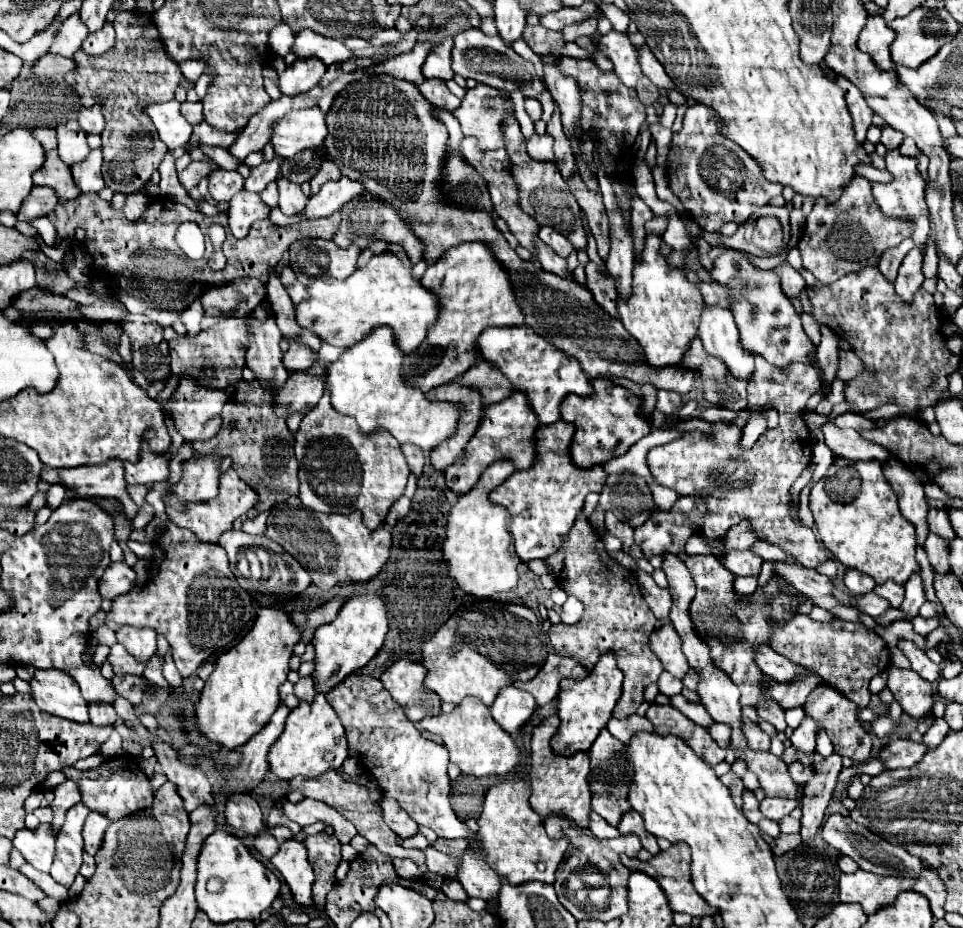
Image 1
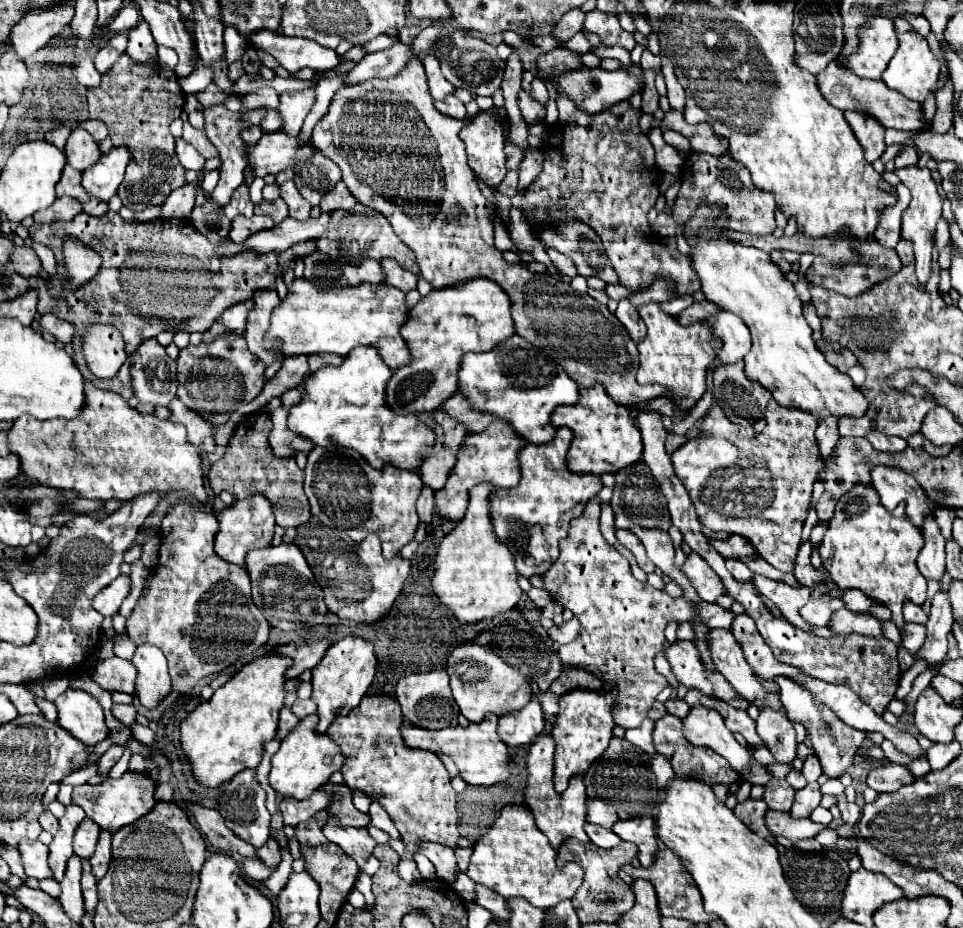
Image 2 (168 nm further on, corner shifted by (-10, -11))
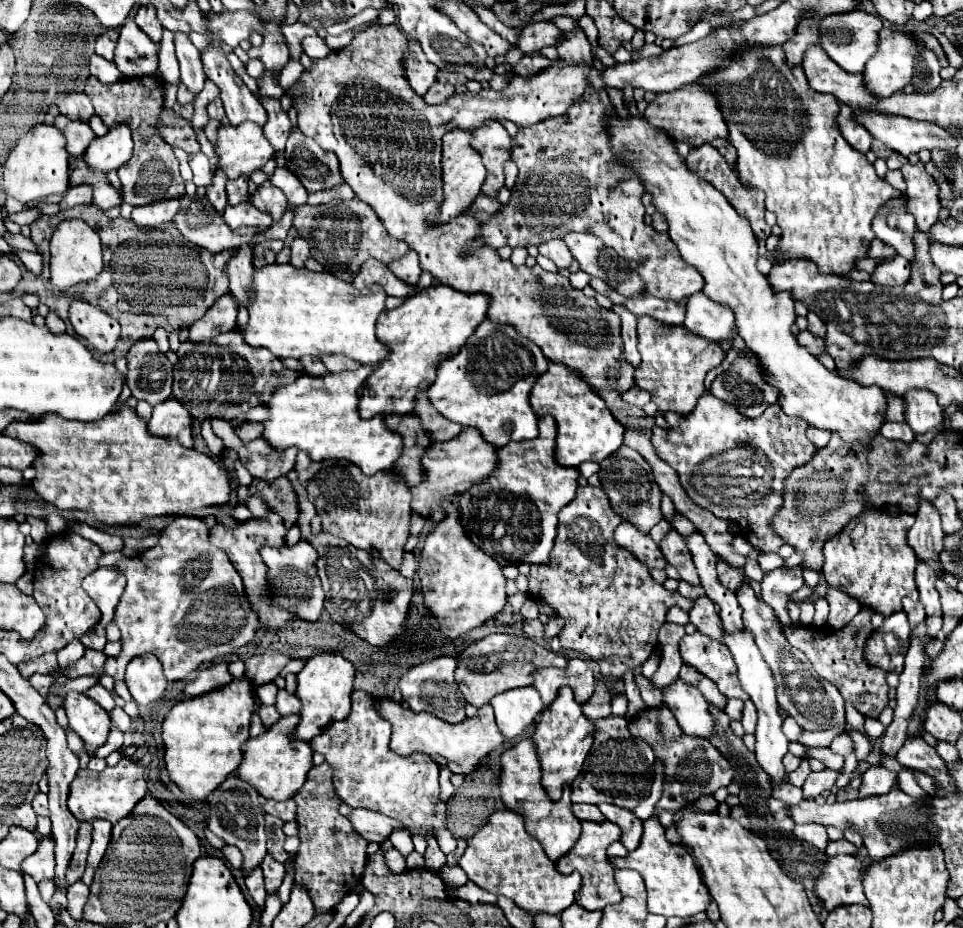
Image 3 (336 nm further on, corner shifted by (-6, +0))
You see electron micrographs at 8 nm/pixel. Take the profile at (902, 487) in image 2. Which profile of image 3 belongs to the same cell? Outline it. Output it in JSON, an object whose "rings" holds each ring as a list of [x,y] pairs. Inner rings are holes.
{"rings":[[[919,501],[919,509],[915,513],[915,525],[907,533],[907,543],[913,547],[919,559],[925,559],[937,575],[941,575],[939,551],[943,549],[943,529],[937,509],[931,501]]]}

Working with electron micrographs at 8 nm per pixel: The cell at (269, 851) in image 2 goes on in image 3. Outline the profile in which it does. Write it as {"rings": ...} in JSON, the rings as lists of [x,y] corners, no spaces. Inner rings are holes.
{"rings":[[[269,853],[267,857],[263,859],[263,875],[265,875],[265,889],[267,893],[273,893],[279,889],[281,881],[283,881],[283,875],[285,875],[285,865],[283,863],[277,863]]]}

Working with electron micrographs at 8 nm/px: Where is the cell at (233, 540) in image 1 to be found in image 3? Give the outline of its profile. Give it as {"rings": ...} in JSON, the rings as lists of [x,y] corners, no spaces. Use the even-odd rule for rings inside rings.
{"rings":[[[301,539],[295,545],[283,545],[279,549],[267,545],[267,547],[259,549],[259,555],[261,555],[263,563],[267,565],[271,603],[275,607],[281,607],[281,609],[293,613],[299,619],[317,621],[321,617],[323,599],[325,599],[325,593],[321,589],[321,581],[317,577],[317,569],[315,569],[317,551],[305,539]]]}

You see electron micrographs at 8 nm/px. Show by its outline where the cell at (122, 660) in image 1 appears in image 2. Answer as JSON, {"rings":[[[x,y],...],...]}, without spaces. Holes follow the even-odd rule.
{"rings":[[[107,658],[99,660],[93,666],[91,680],[97,682],[107,692],[127,692],[133,694],[135,690],[135,666],[129,660],[121,658]]]}

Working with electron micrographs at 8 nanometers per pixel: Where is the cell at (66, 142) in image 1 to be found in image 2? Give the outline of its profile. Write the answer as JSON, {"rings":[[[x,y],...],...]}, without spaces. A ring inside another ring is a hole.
{"rings":[[[75,128],[71,132],[71,136],[67,138],[65,156],[67,156],[67,164],[69,166],[73,166],[75,170],[83,172],[91,164],[95,164],[95,160],[99,160],[101,152],[99,152],[99,146],[91,138],[89,132],[85,132],[83,128]]]}

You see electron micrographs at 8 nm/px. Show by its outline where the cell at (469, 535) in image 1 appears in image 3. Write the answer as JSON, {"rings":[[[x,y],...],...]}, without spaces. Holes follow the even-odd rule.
{"rings":[[[455,493],[445,501],[447,517],[427,537],[417,569],[425,595],[425,607],[437,617],[439,629],[449,639],[457,639],[463,633],[479,627],[487,619],[501,613],[507,603],[507,577],[503,575],[503,565],[497,559],[485,555],[471,541],[471,537],[467,537],[467,531],[459,521],[459,497],[461,493]]]}

